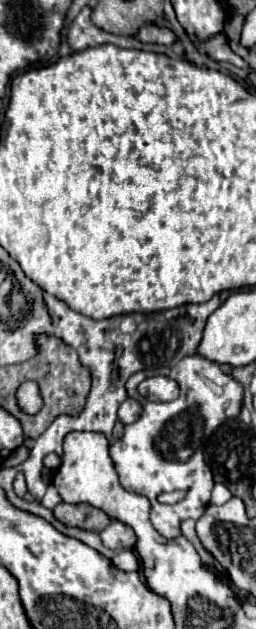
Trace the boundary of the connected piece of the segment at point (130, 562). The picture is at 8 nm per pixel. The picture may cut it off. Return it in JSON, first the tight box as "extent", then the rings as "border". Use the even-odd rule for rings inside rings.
{"extent":[113,549,139,571],"border":[[[123,549],[113,557],[113,563],[123,571],[137,571],[139,569],[139,557],[131,549]]]}

